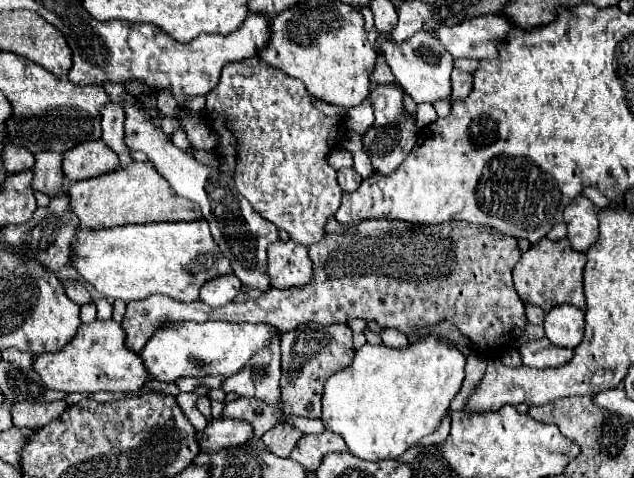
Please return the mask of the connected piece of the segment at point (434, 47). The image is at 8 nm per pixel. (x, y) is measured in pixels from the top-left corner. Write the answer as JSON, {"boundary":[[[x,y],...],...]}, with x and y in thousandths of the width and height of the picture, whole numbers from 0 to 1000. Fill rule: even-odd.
{"boundary":[[[661,65],[651,82],[632,90],[632,98],[620,98],[620,90],[601,90],[601,73],[595,73],[598,107],[607,107],[610,132],[626,161],[626,174],[655,207],[655,215],[686,215],[689,207],[711,207],[711,144],[715,119],[689,90],[689,77],[680,65]]]}

